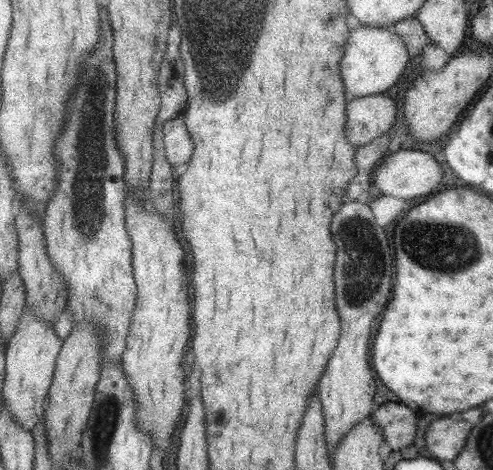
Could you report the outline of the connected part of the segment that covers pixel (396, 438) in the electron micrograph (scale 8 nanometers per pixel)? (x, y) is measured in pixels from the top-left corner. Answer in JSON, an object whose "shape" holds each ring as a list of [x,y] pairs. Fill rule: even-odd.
{"shape":[[[385,402],[375,407],[370,413],[373,423],[381,429],[383,440],[389,444],[391,450],[399,450],[411,444],[417,430],[417,414],[395,402]]]}

